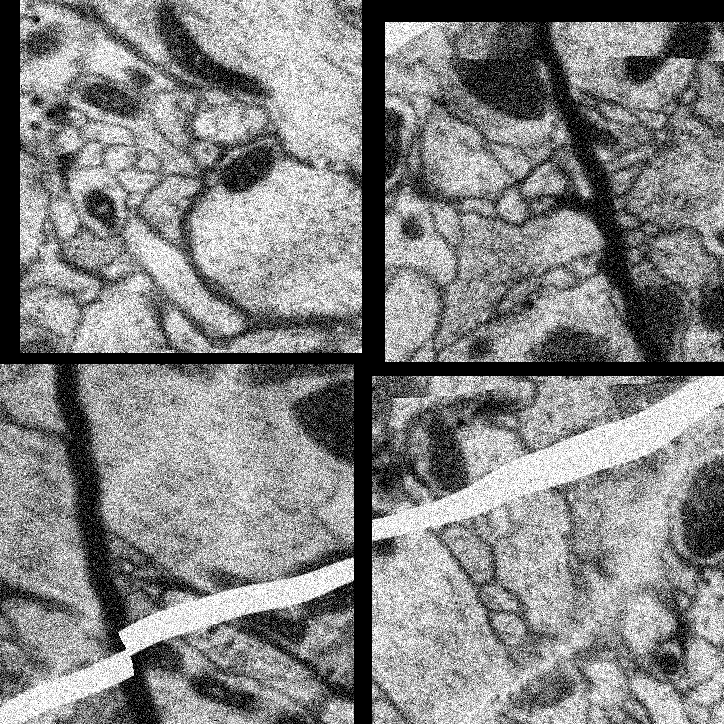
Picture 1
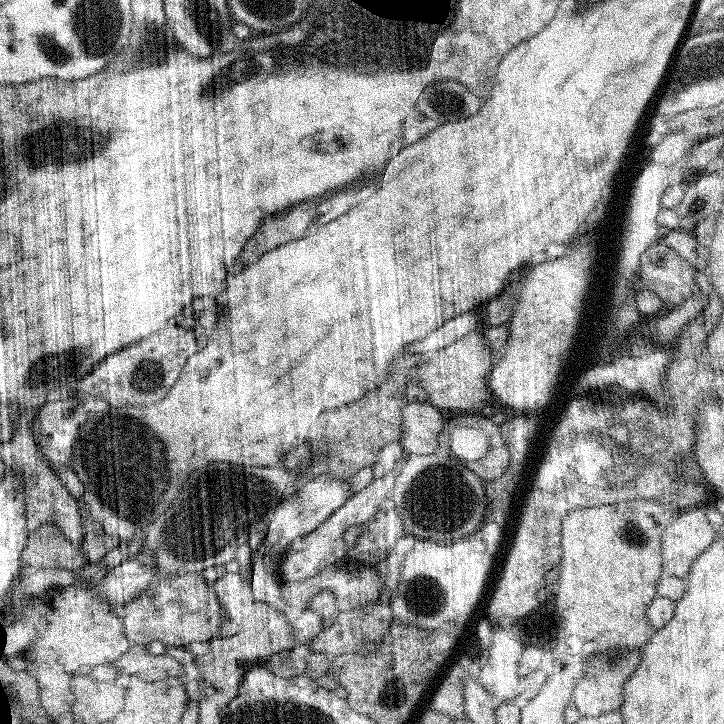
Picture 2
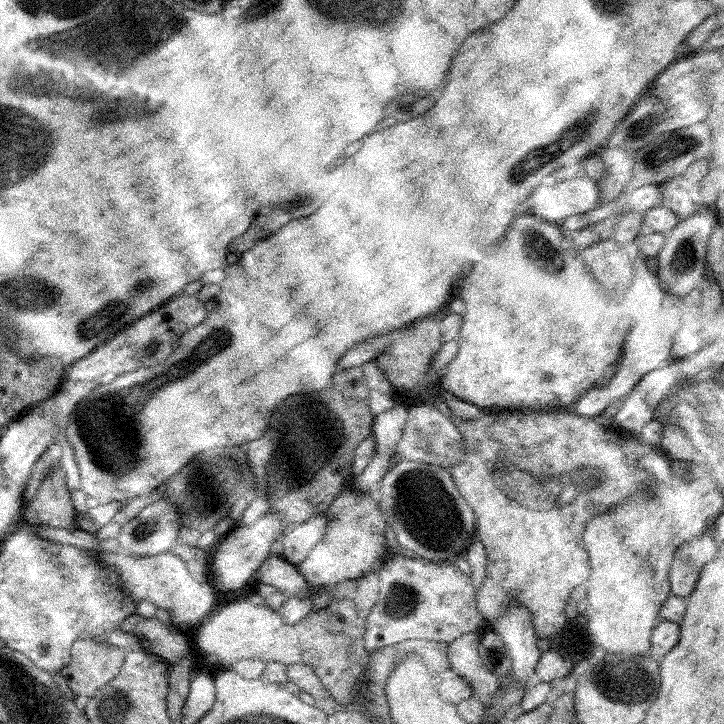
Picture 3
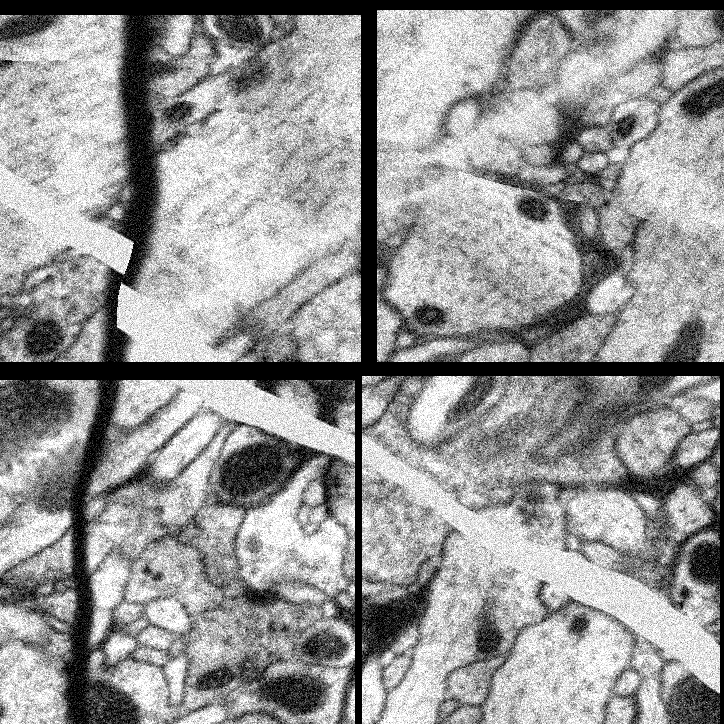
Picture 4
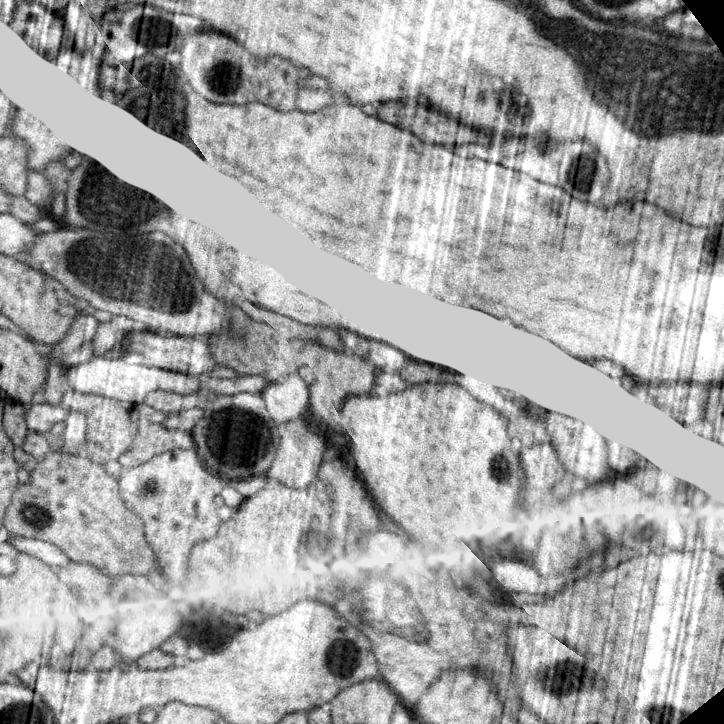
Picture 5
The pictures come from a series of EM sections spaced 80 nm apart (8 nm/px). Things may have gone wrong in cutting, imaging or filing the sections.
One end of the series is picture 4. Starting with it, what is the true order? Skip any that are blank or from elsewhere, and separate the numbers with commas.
4, 5, 2, 3, 1

